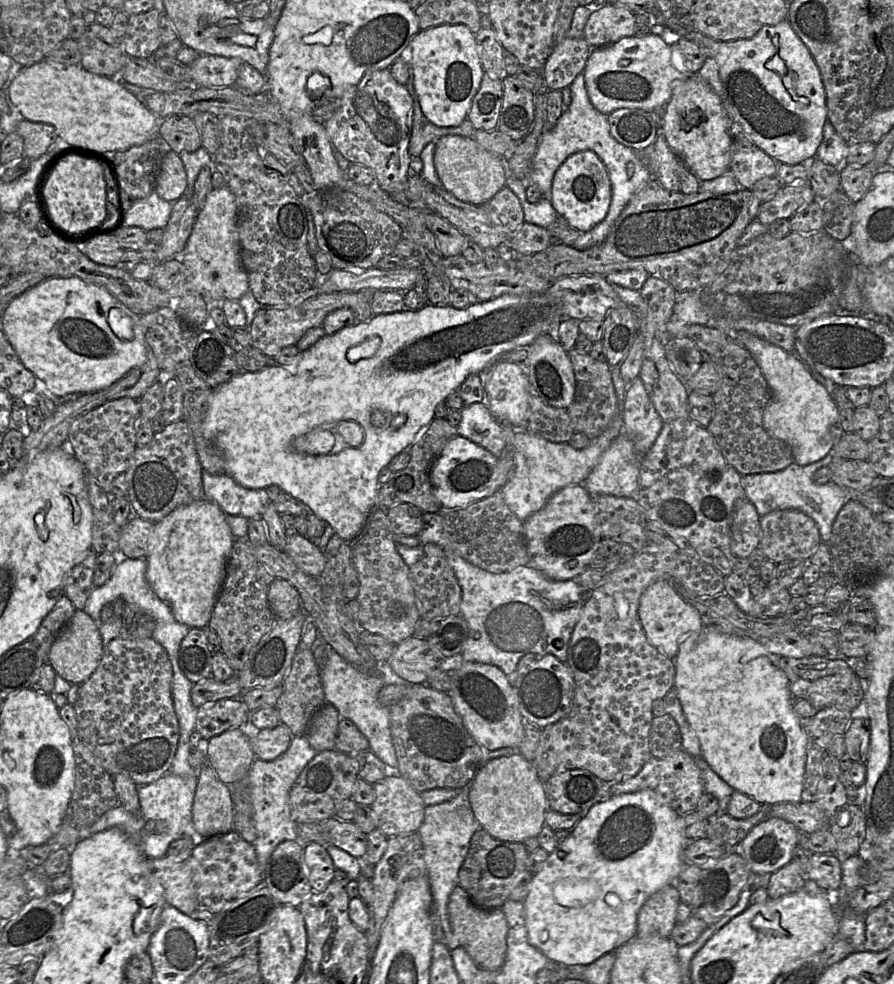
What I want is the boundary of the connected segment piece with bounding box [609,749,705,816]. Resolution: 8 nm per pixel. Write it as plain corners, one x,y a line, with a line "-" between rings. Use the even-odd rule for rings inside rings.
680,749
664,758
651,757
634,776
613,782
609,786
610,796
651,789
661,795
665,802
680,816
694,812
700,797
705,792
702,775
695,757

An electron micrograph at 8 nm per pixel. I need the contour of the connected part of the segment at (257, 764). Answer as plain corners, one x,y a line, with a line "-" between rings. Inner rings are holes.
305,735
293,736
288,749
275,760
263,761
255,758
244,778
253,806
253,820
257,832
253,846
261,868
261,885
264,885
264,869
277,845
284,840
296,839
297,822
292,819
289,793
302,770
317,753

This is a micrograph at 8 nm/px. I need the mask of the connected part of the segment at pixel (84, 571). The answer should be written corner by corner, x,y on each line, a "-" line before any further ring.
90,551
85,559
71,570
65,580
64,595
76,610
84,610
87,599
95,588
93,574
97,555
94,551

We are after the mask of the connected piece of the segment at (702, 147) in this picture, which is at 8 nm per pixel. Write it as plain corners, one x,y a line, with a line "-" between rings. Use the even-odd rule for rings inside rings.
688,75
684,81
674,87
672,96
666,105
661,134
680,161
699,181
712,180
729,172
733,142
731,123
724,113
721,98
698,75

